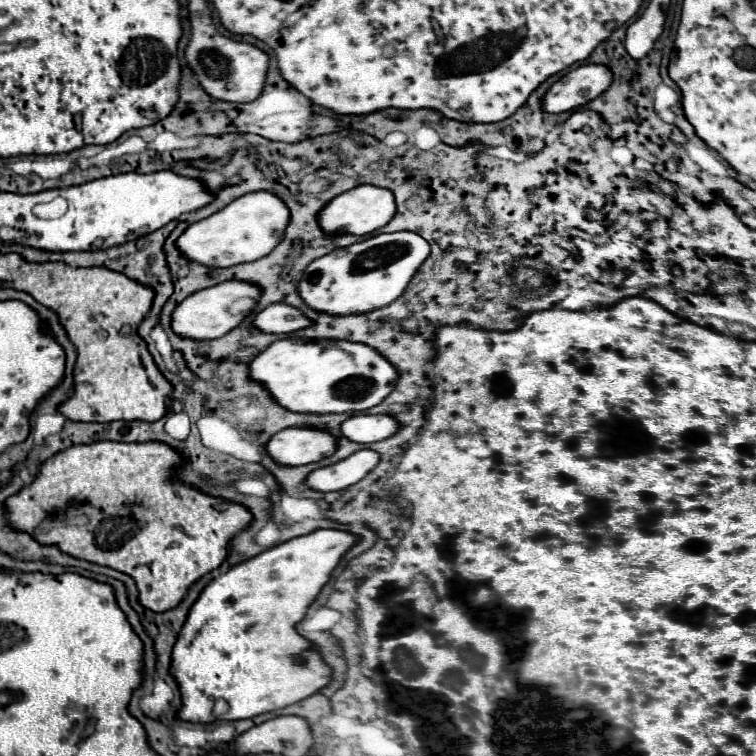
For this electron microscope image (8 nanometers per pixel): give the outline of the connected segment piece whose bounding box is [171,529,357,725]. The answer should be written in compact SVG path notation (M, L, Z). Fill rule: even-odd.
M317 529L309 535L271 547L215 577L199 593L195 605L191 605L187 621L183 623L183 633L179 633L179 641L175 641L175 649L171 651L171 677L179 685L181 693L181 709L177 711L177 719L209 725L217 719L213 715L213 705L217 699L225 699L229 705L229 711L219 715L221 721L251 719L255 715L297 703L325 687L329 683L331 669L321 661L317 651L309 649L309 643L295 631L295 625L303 619L307 607L329 581L329 575L337 567L343 553L355 541L357 537L345 531ZM299 657L305 659L303 665L297 661Z

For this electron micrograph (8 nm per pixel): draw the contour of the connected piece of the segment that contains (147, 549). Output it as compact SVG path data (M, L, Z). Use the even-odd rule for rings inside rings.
M97 441L97 443L91 443L91 445L73 445L57 455L53 455L51 459L47 459L41 467L39 467L39 473L33 477L33 481L29 485L25 485L19 493L7 497L3 501L3 507L5 507L5 517L7 517L7 523L11 525L13 531L19 531L19 533L27 533L31 539L35 539L39 545L55 545L59 551L75 557L75 559L83 559L83 561L89 561L89 563L97 563L97 565L105 565L105 567L111 567L115 571L121 571L129 577L135 579L137 583L137 589L139 589L139 603L145 607L145 609L151 609L155 613L163 613L167 609L173 609L187 593L187 589L199 579L203 577L205 573L217 569L225 557L227 557L227 549L229 549L229 541L231 537L235 537L239 531L243 531L249 523L251 523L251 513L237 505L237 503L231 503L231 501L225 501L225 499L215 499L211 495L205 495L201 493L199 489L193 489L189 485L183 485L179 483L173 475L173 467L175 465L181 465L181 457L179 453L175 453L171 447L163 445L163 443L119 443L119 441Z

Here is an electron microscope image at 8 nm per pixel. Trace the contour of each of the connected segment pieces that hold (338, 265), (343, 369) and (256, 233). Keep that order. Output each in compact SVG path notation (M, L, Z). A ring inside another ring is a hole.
M379 233L311 261L297 285L297 291L305 305L317 313L333 317L365 315L391 305L405 291L421 263L429 257L429 251L429 243L417 233Z
M279 339L271 343L265 351L261 351L251 363L249 363L249 381L255 381L271 393L271 399L291 411L291 413L317 413L317 415L329 415L329 413L357 413L367 411L375 405L379 405L393 389L393 383L397 379L397 369L379 355L373 347L363 343L349 343L349 341L303 341L303 339Z
M255 191L231 201L227 207L213 213L211 217L189 225L175 241L175 245L181 257L185 257L187 261L195 261L207 267L231 267L257 261L271 253L283 239L287 223L287 205L269 191Z

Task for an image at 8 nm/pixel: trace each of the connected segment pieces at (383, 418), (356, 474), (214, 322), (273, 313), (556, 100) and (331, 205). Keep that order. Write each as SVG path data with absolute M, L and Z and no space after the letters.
M353 415L341 423L341 435L353 443L375 443L391 437L399 429L391 415Z
M363 449L353 453L351 457L311 471L305 477L305 487L319 491L319 493L331 493L331 491L341 491L347 489L355 483L359 483L379 461L379 453L371 449Z
M235 279L219 283L211 289L201 289L199 293L193 293L191 297L187 297L185 301L181 301L175 307L175 311L171 315L171 329L179 337L195 339L195 341L209 341L209 339L223 337L251 313L259 295L261 295L259 287L255 287L251 283L235 281Z
M285 303L269 305L263 311L259 311L253 319L255 329L259 329L261 333L271 333L271 335L293 333L293 331L299 331L309 325L311 325L311 321L307 317L303 317L301 311L297 311L295 307L289 307Z
M581 65L559 81L541 97L541 107L547 113L573 111L599 97L613 81L611 69L605 65Z
M359 185L351 191L345 191L331 201L319 211L319 229L327 233L329 237L339 235L339 233L351 233L351 235L371 235L383 225L387 225L395 215L395 197L389 189L373 187L373 185Z

